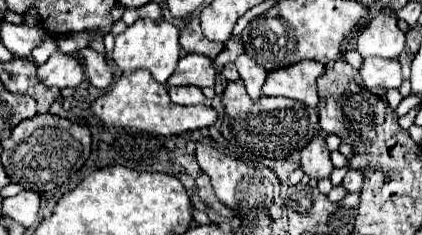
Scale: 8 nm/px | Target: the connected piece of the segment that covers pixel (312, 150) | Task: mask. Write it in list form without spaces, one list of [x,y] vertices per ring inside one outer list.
[[[316,134],[314,140],[310,140],[310,144],[302,150],[302,170],[306,176],[314,180],[328,178],[330,172],[334,170],[330,162],[330,150],[320,134]]]

